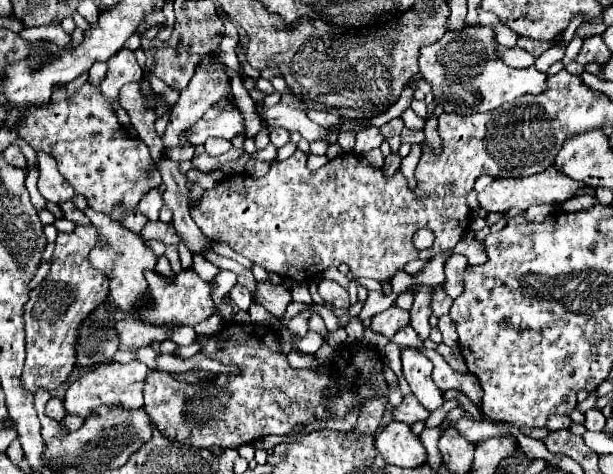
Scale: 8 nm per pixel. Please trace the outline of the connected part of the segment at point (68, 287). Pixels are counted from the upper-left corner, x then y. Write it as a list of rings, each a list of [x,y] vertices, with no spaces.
[[[90,225],[76,227],[72,233],[58,233],[50,271],[46,279],[30,291],[30,299],[22,315],[26,329],[26,363],[22,383],[30,393],[38,387],[52,391],[68,379],[76,363],[80,327],[108,295],[108,277],[88,263],[88,253],[96,241],[96,229]]]

